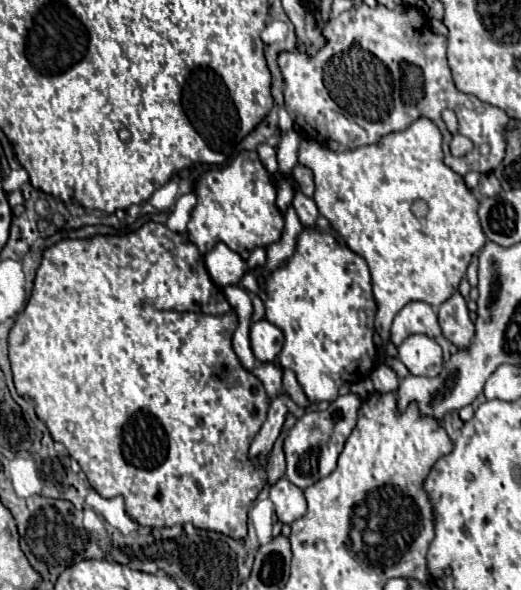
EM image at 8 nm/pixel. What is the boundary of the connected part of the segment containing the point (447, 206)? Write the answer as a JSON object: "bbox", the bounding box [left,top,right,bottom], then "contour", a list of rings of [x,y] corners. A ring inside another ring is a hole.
{"bbox":[298,119,486,363],"contour":[[[418,119],[406,131],[384,135],[378,143],[358,147],[354,151],[330,151],[320,143],[304,139],[300,143],[298,161],[312,169],[316,193],[314,203],[318,211],[330,221],[332,229],[346,241],[346,245],[366,259],[372,275],[372,291],[378,303],[376,333],[382,337],[378,345],[378,359],[382,363],[386,355],[386,343],[390,339],[390,325],[394,315],[410,301],[424,301],[428,305],[442,305],[452,293],[458,291],[460,281],[466,275],[470,259],[486,245],[478,221],[478,199],[466,187],[464,177],[452,171],[444,163],[442,133],[430,123],[430,119]],[[424,199],[428,205],[426,217],[414,217],[412,203]]]}

